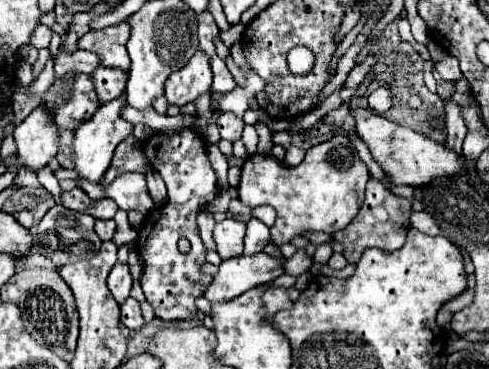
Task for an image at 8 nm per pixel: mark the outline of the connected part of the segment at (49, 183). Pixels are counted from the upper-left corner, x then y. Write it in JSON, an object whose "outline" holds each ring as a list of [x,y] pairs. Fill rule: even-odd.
{"outline":[[[46,166],[46,168],[42,168],[40,172],[36,172],[36,176],[38,176],[38,180],[40,180],[40,184],[52,194],[55,199],[55,203],[61,205],[60,200],[60,192],[61,188],[58,186],[58,178],[54,176],[54,170],[50,168],[50,166]]]}

